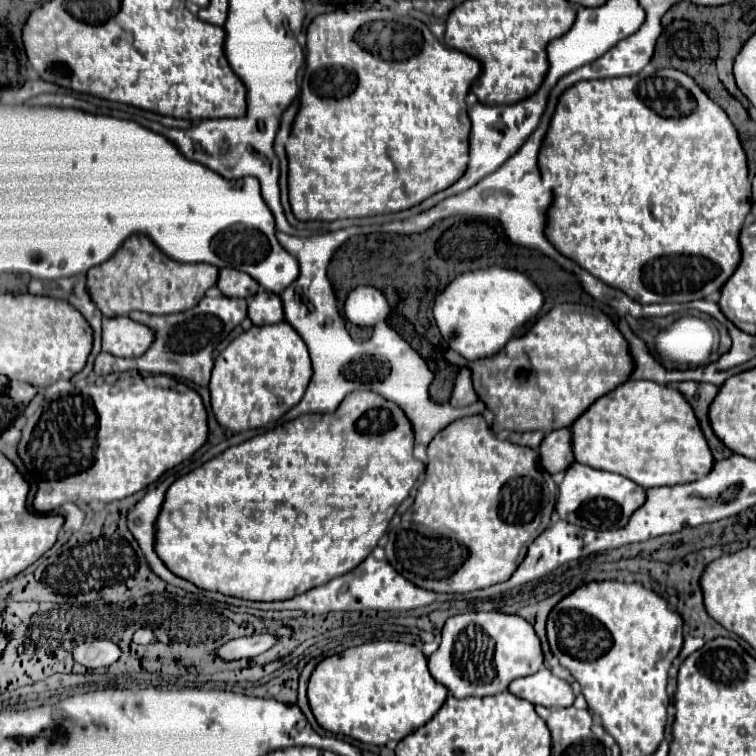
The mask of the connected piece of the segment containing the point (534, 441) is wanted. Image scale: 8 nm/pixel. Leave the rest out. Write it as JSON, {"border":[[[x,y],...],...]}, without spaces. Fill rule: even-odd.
{"border":[[[529,431],[529,433],[519,433],[515,437],[517,437],[515,443],[525,445],[525,447],[531,447],[531,449],[537,451],[539,445],[541,445],[541,441],[543,441],[543,437],[545,437],[545,433],[541,433],[541,431]]]}

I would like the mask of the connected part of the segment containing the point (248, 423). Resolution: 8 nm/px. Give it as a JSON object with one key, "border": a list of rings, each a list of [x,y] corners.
{"border":[[[281,321],[275,325],[261,325],[261,327],[253,325],[249,331],[243,331],[215,359],[215,367],[213,367],[213,375],[211,375],[211,383],[209,383],[213,413],[223,427],[233,429],[233,431],[247,431],[247,429],[263,427],[263,425],[283,417],[291,407],[295,407],[301,401],[301,397],[311,381],[311,375],[313,375],[313,367],[311,367],[311,357],[309,357],[307,345],[303,343],[301,335],[287,321]]]}

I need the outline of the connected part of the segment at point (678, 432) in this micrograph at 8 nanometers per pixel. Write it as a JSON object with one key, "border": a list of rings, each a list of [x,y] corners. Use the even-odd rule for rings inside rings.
{"border":[[[629,379],[597,399],[573,425],[573,453],[579,463],[619,473],[637,485],[663,487],[703,479],[713,469],[713,453],[687,399],[653,381]]]}

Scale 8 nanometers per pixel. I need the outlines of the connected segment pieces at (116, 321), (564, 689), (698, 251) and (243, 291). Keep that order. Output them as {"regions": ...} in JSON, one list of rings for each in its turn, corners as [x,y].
{"regions":[[[[103,317],[103,351],[117,357],[141,357],[151,345],[151,327],[129,317]]],[[[541,669],[535,675],[515,679],[509,691],[533,705],[543,707],[571,707],[575,693],[565,679],[559,679],[549,669]]],[[[647,65],[637,75],[617,77],[617,79],[597,79],[597,81],[579,81],[569,87],[561,97],[551,121],[551,127],[545,135],[545,141],[539,151],[539,169],[545,183],[553,187],[555,201],[549,209],[547,237],[549,241],[569,259],[577,261],[597,279],[605,281],[611,287],[625,291],[631,299],[639,303],[689,303],[705,299],[711,293],[721,291],[725,281],[741,263],[739,233],[745,223],[747,213],[751,211],[751,181],[747,155],[741,147],[739,133],[733,127],[727,113],[707,97],[707,93],[683,71],[677,69],[655,69]]],[[[221,269],[217,287],[227,297],[241,297],[245,301],[251,301],[259,289],[259,283],[251,279],[251,275],[245,275],[237,269]]]]}

